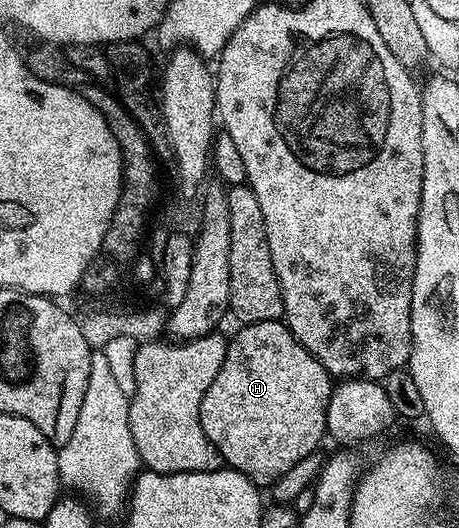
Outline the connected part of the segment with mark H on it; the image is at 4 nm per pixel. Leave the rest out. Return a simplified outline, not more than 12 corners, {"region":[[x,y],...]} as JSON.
{"region":[[280,320],[246,324],[200,407],[271,486],[321,447],[334,380]]}

